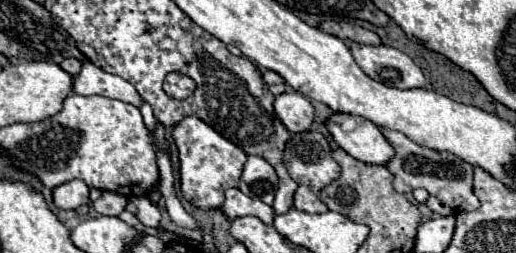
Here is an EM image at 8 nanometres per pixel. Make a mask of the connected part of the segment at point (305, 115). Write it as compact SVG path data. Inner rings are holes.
M283 92L275 96L275 114L293 134L309 130L313 122L313 106L299 92Z

